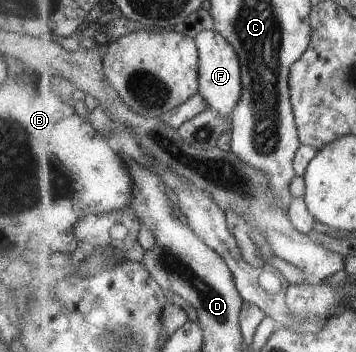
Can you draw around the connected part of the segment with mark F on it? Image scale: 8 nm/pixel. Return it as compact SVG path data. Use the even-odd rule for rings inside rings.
M213 29L202 30L196 40L199 52L200 63L198 73L200 76L200 92L209 103L209 109L215 109L228 118L231 122L233 111L243 92L243 81L241 72L240 56L236 48L220 32Z

